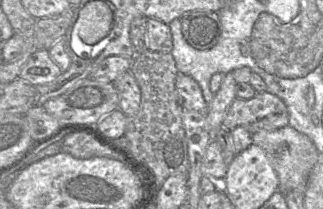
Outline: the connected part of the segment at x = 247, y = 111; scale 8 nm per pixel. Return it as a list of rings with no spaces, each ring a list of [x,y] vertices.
[[[251,73],[249,83],[257,94],[250,99],[236,98],[226,113],[222,128],[231,131],[241,126],[255,133],[288,126],[289,114],[285,103],[267,91],[265,82],[257,73]]]

